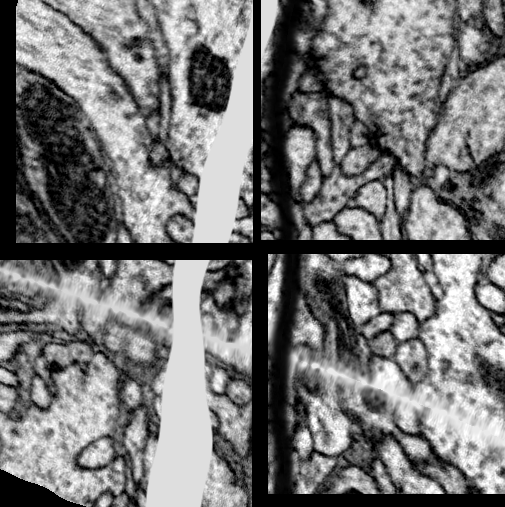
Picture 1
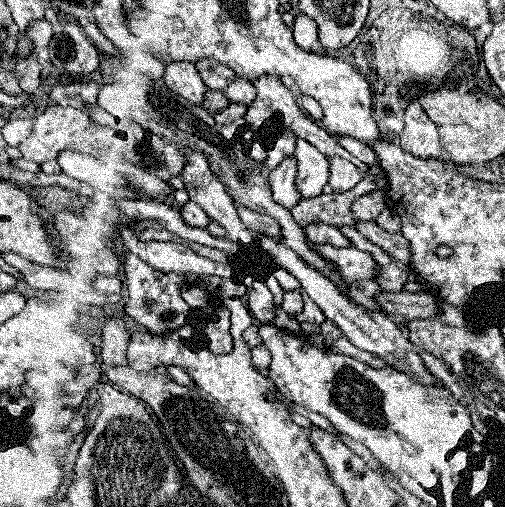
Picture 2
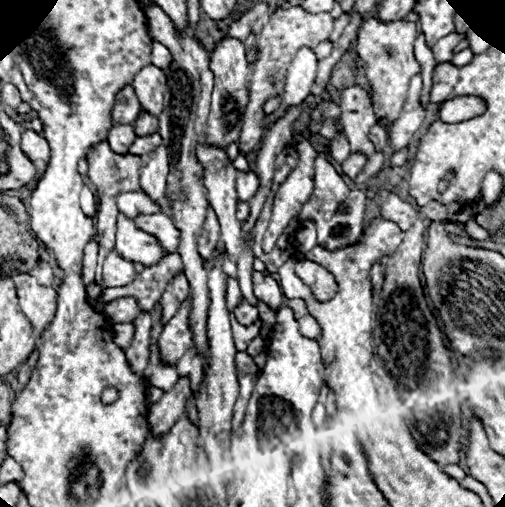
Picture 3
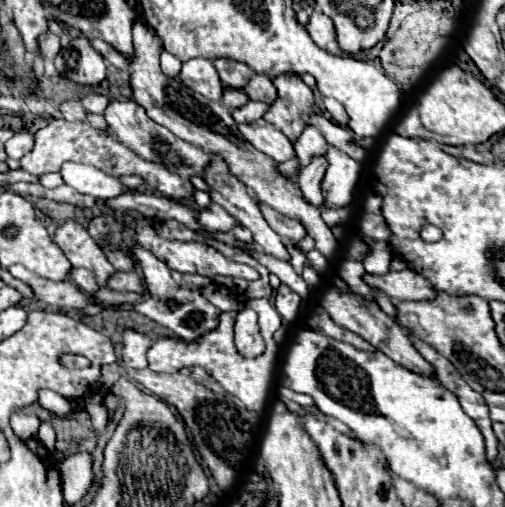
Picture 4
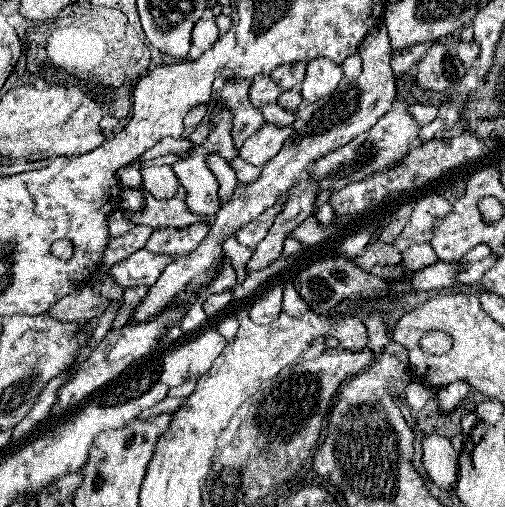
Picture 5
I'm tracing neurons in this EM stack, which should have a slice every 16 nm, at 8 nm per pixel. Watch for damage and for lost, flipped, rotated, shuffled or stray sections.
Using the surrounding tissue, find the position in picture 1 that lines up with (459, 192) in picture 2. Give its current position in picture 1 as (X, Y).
(421, 87)

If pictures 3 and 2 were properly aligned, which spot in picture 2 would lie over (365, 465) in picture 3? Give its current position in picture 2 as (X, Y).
(340, 484)

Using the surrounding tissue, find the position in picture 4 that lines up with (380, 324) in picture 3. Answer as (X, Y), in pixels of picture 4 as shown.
(237, 410)

